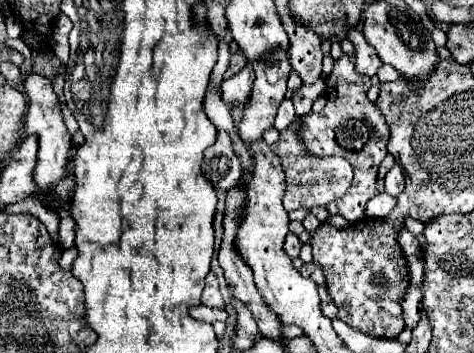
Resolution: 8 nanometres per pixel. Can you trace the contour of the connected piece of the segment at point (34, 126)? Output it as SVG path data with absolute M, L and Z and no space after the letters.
M36 73L28 75L24 81L24 93L28 95L28 111L24 117L24 131L26 135L38 135L40 149L38 149L38 165L34 169L34 181L38 189L56 189L56 185L64 179L66 163L68 163L68 151L70 151L70 133L66 131L60 101L58 95L52 89L52 83L46 77L40 77Z

